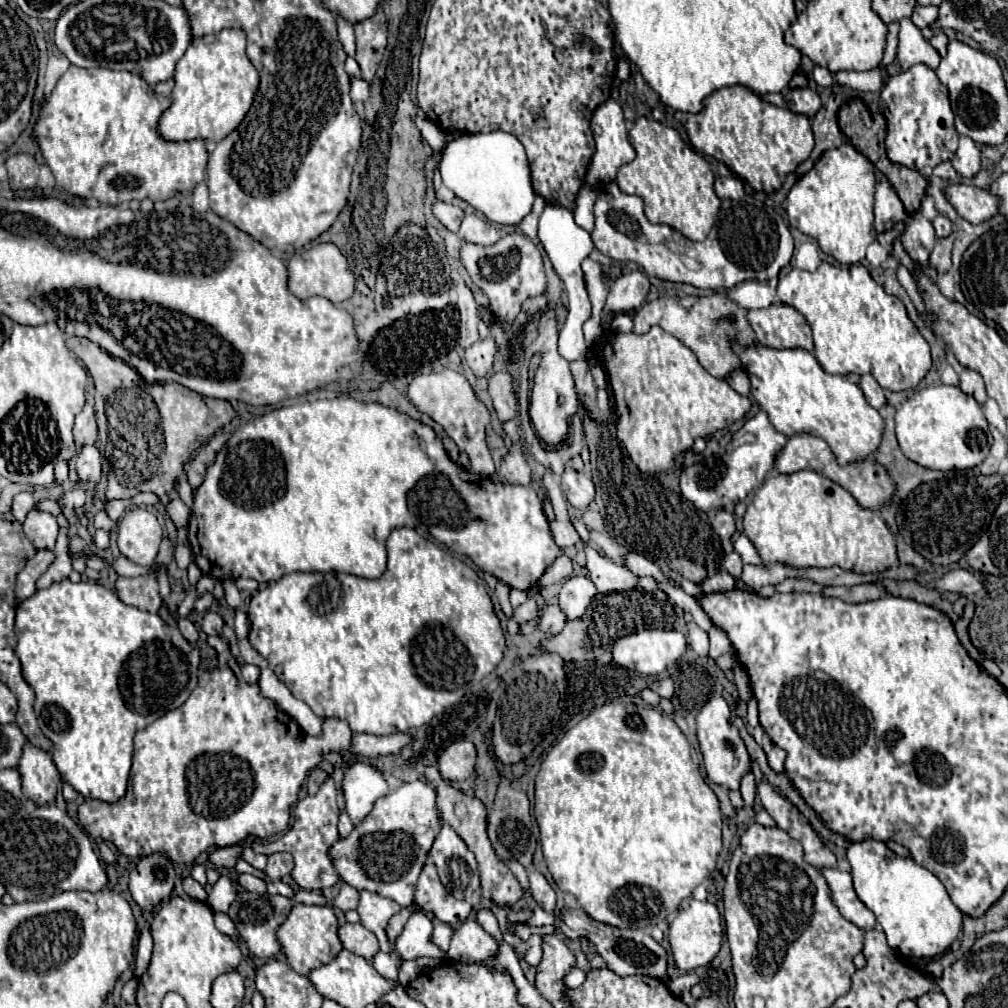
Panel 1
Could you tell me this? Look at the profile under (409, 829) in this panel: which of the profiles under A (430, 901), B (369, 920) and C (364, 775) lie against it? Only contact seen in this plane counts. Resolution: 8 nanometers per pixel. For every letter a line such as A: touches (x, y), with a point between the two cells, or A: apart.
A: touches (416, 884)
B: touches (382, 895)
C: touches (372, 808)

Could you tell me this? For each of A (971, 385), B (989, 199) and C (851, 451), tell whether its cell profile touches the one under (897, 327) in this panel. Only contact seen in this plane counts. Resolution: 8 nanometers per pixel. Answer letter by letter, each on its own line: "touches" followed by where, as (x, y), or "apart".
A: apart
B: apart
C: touches (823, 367)

